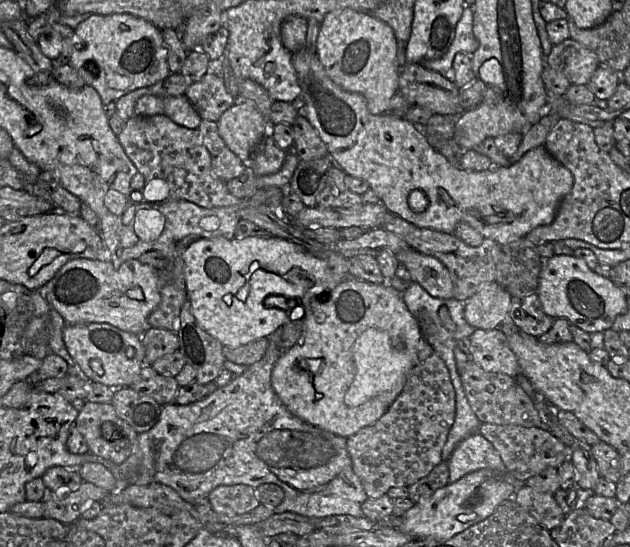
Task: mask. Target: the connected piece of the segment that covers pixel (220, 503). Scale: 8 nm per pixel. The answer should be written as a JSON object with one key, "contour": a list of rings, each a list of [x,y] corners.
{"contour":[[[244,484],[218,486],[207,498],[216,513],[231,516],[251,512],[261,504],[255,488]]]}

